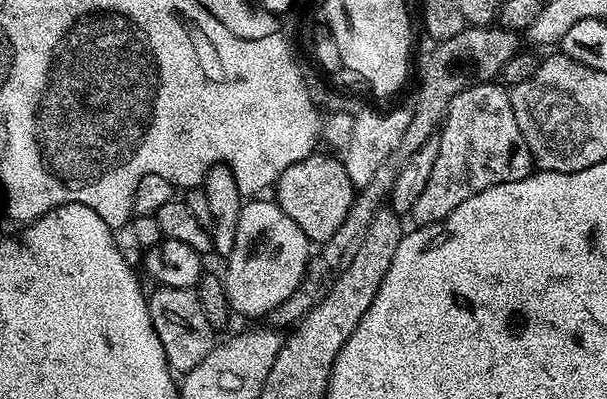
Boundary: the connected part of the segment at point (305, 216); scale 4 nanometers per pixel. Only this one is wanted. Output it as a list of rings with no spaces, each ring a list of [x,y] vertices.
[[[308,155],[288,166],[288,170],[280,174],[276,185],[276,203],[312,242],[332,238],[332,234],[340,230],[340,222],[348,218],[348,210],[354,205],[356,195],[354,183],[348,178],[348,170],[342,165],[341,159],[337,155],[318,155]]]

